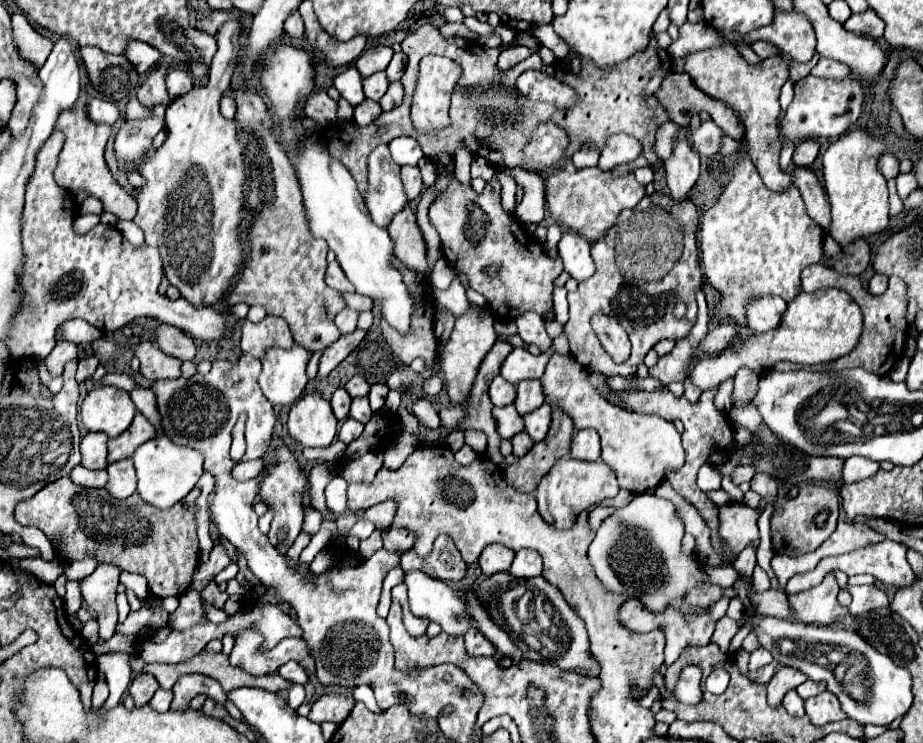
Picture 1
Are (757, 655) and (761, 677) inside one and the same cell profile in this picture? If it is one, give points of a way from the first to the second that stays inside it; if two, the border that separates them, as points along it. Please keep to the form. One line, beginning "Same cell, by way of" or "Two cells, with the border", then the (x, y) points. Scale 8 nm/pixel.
Two cells, with the border (750, 671), (758, 670), (759, 668), (762, 668), (763, 666), (770, 664), (774, 659)

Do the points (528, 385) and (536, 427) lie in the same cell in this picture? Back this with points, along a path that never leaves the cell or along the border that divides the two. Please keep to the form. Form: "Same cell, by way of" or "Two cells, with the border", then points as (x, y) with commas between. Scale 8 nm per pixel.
Two cells, with the border (522, 417), (525, 414), (528, 414), (529, 412), (533, 412), (533, 410), (540, 408), (544, 403), (546, 403)

